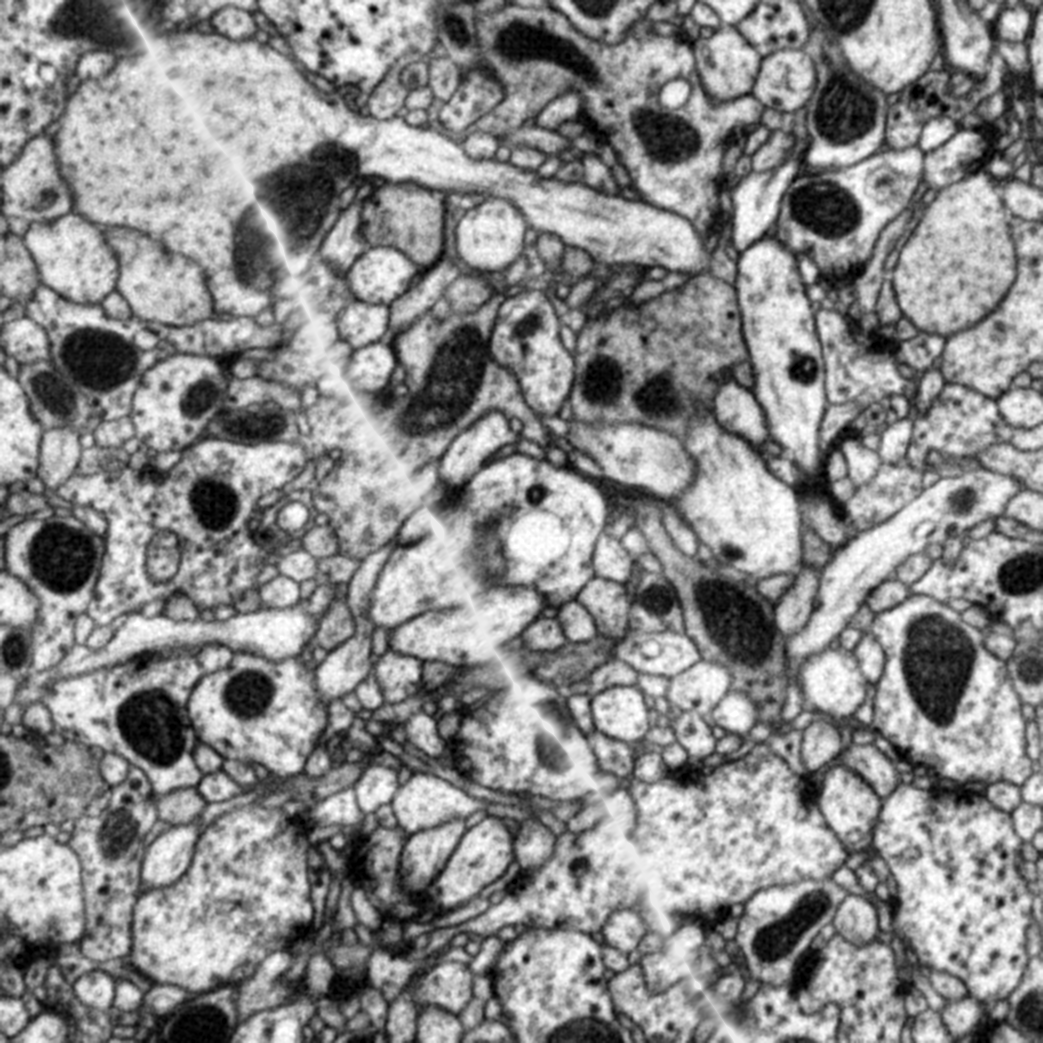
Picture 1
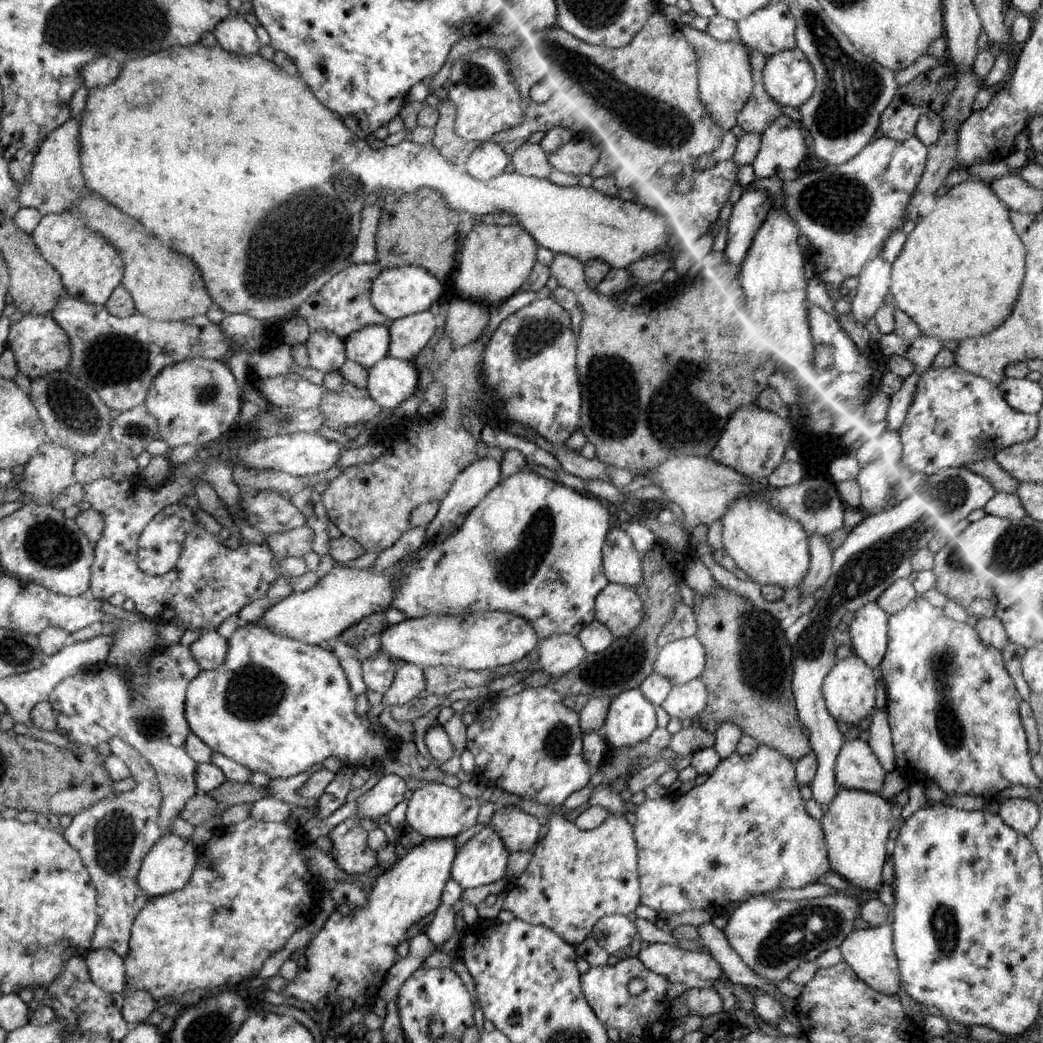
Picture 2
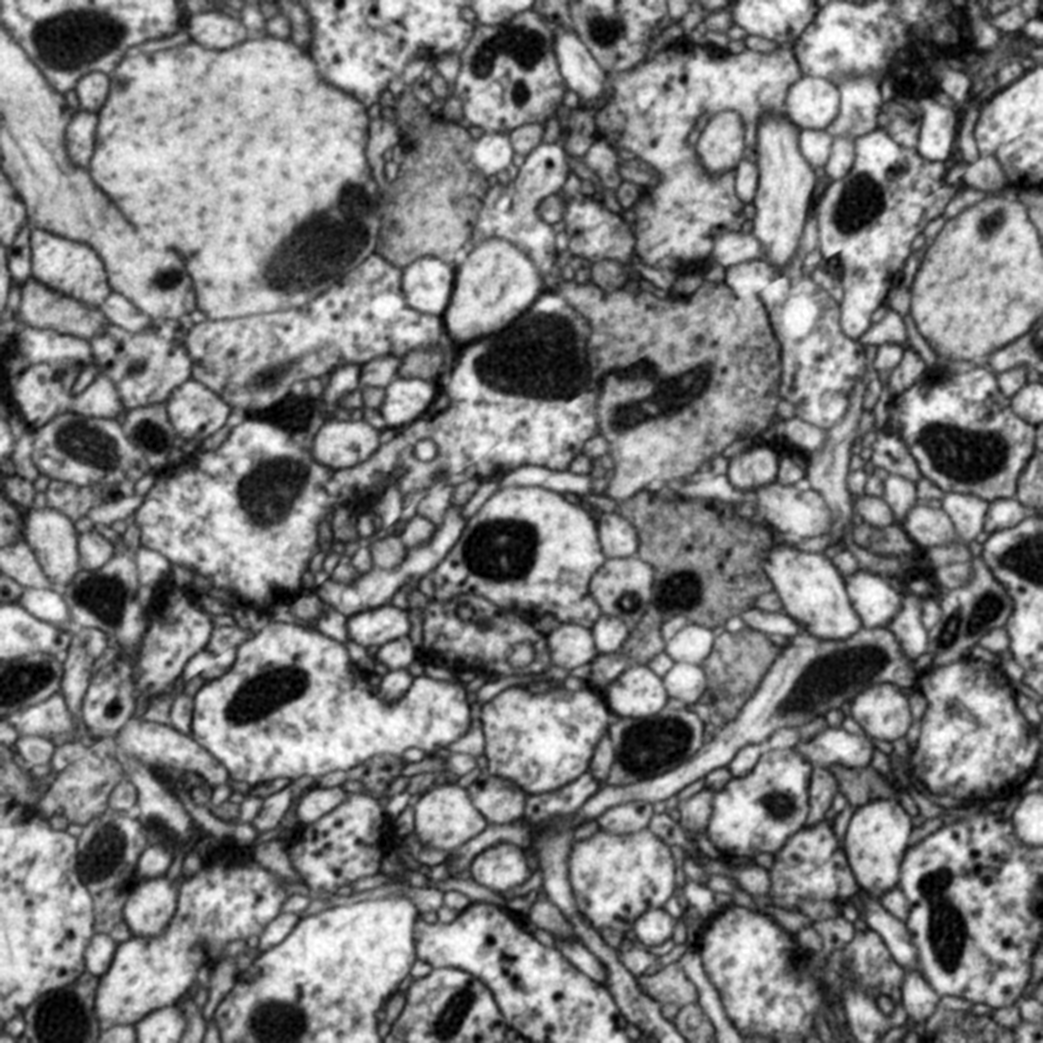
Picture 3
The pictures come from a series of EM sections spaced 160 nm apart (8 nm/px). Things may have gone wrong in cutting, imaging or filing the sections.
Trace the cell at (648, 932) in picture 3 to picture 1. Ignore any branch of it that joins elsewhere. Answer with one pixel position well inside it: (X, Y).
(623, 932)

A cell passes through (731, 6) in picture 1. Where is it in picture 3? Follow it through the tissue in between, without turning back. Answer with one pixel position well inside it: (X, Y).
(780, 8)

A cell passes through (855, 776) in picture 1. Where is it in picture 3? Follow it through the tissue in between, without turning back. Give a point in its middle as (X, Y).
(875, 838)

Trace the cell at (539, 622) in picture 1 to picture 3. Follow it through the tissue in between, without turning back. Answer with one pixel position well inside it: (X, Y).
(570, 646)

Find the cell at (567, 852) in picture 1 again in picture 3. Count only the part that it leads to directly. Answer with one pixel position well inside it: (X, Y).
(614, 878)

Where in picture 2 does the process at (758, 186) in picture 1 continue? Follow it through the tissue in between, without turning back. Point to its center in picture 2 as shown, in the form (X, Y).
(753, 205)

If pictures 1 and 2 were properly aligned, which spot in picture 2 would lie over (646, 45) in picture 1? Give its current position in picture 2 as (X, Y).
(643, 42)

